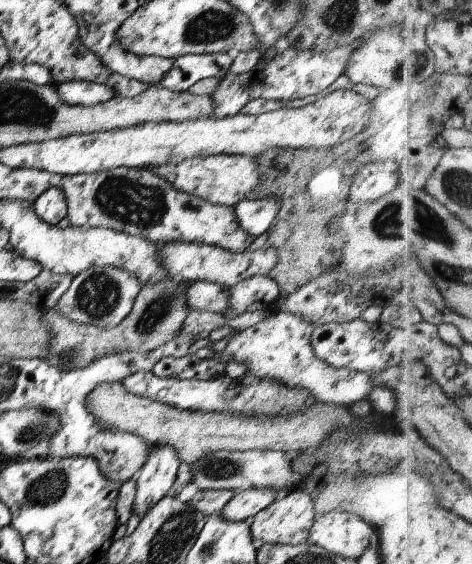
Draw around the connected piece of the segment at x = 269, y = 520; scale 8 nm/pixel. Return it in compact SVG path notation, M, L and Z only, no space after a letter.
M301 488L289 490L282 494L269 506L254 514L250 524L250 535L256 545L289 545L295 546L307 543L311 525L315 519L312 502L307 493Z

